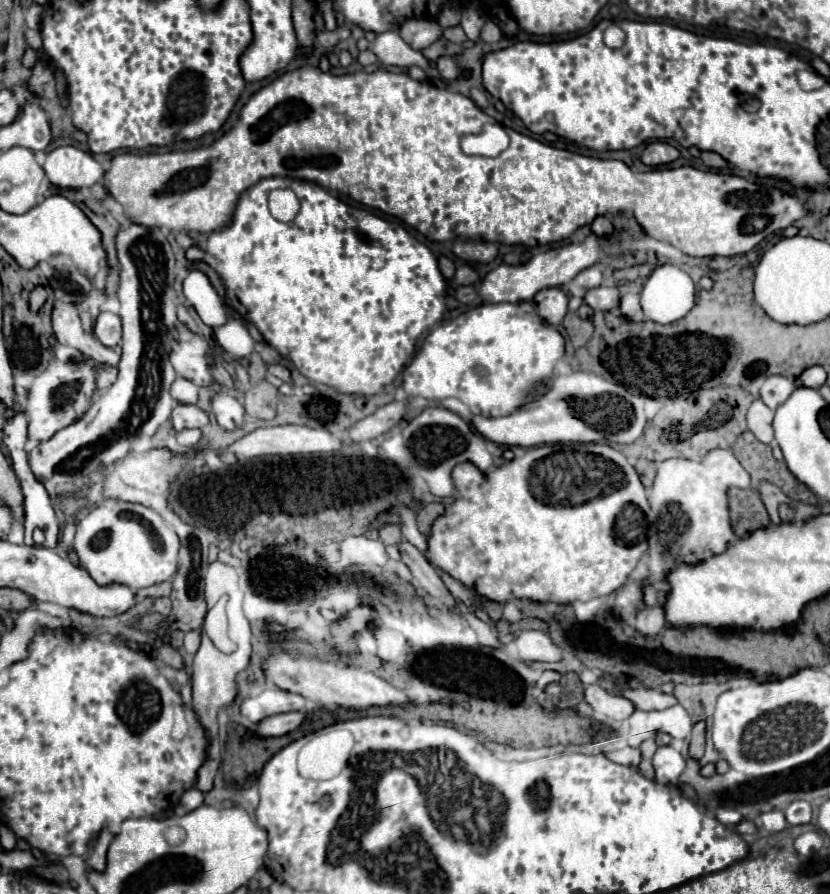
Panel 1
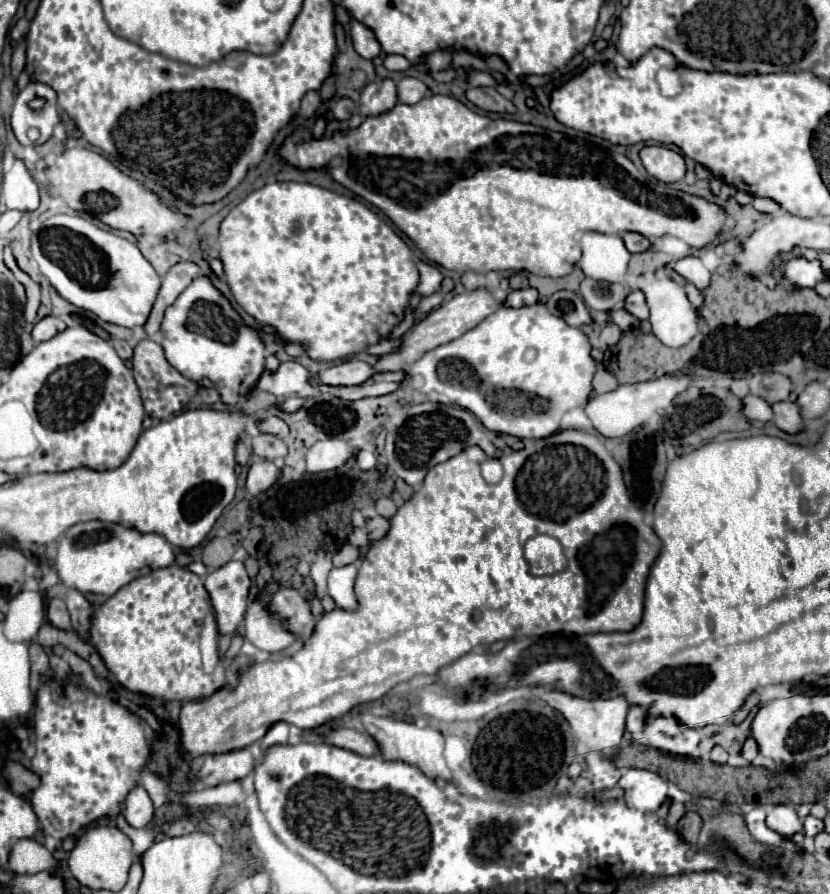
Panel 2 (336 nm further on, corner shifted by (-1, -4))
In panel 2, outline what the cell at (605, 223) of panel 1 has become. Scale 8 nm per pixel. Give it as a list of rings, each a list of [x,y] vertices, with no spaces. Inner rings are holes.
[[[623,233],[621,237],[629,253],[645,253],[647,249],[651,249],[651,241],[647,237],[641,237],[639,233]]]

